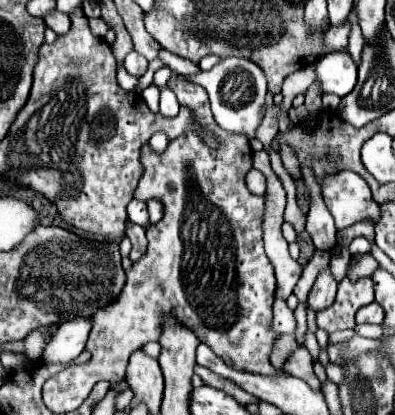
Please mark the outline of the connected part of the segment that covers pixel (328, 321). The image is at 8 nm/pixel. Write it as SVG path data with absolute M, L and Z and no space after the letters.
M343 279L337 289L337 299L331 305L331 309L323 309L323 313L317 313L317 325L319 329L325 329L327 333L339 331L339 329L353 329L355 327L355 313L375 300L372 279L361 279L357 283L351 283L349 279Z

